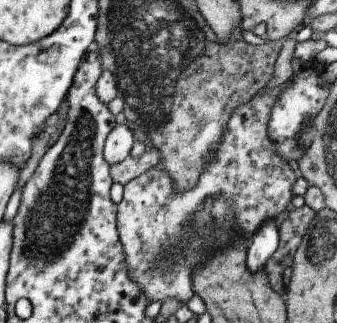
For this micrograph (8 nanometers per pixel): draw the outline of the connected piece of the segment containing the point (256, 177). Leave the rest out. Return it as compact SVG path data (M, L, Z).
M289 78L283 84L274 86L273 89L262 88L251 100L238 106L229 115L217 148L211 152L197 177L194 188L177 194L169 175L159 166L149 169L123 185L122 198L117 205L115 230L122 246L128 279L139 287L140 293L147 299L148 304L153 301L162 303L167 299L173 299L185 305L193 296L191 280L193 273L200 272L203 266L211 261L212 254L232 247L237 239L244 239L247 243L258 228L267 221L274 221L286 208L288 202L291 202L293 197L291 189L297 180L296 174L276 153L268 137L267 123L269 112L281 91L292 82L293 80Z

